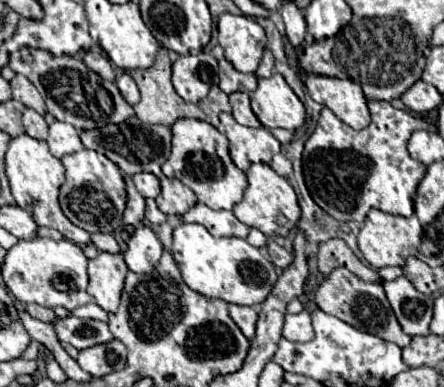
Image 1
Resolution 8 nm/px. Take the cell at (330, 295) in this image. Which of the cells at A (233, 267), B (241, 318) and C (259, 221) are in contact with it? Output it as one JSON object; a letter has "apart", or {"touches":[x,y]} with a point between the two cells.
{"A":"apart","B":"apart","C":"apart"}

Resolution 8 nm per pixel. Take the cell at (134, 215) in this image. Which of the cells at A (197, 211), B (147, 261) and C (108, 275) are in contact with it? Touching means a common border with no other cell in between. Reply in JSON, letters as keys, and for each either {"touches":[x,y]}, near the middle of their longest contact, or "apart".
{"A":"apart","B":{"touches":[137,224]},"C":"apart"}

